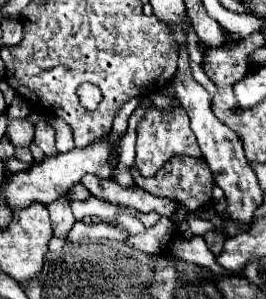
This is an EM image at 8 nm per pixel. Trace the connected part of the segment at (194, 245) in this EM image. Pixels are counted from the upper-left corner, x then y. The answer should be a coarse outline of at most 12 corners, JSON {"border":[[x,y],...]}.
{"border":[[203,237],[173,243],[177,257],[201,265],[221,277],[225,269],[205,245]]}

